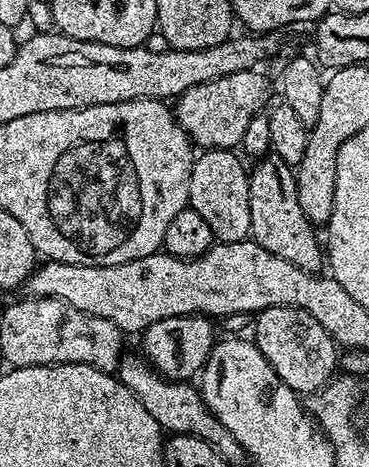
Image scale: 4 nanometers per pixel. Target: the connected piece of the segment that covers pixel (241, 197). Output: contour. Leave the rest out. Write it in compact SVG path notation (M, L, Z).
M206 149L194 160L194 168L190 174L190 202L188 206L200 217L204 217L204 222L208 229L212 229L215 240L220 243L231 243L247 238L250 233L250 222L252 221L252 209L248 205L248 185L250 177L247 164L242 164L243 160L230 149Z

